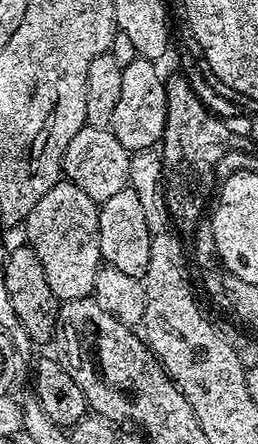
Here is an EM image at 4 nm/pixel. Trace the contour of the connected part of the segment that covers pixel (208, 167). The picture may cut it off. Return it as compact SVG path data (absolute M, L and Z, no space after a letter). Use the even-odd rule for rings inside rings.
M176 70L172 77L169 75L165 79L164 89L166 90L166 130L162 141L162 159L164 162L164 193L168 196L166 198L168 218L171 227L181 237L192 238L195 237L201 220L205 219L210 208L210 201L218 188L216 167L222 156L230 149L228 128L224 125L227 123L221 117L217 116L215 112L211 112L200 101L198 94L188 83L183 71Z

